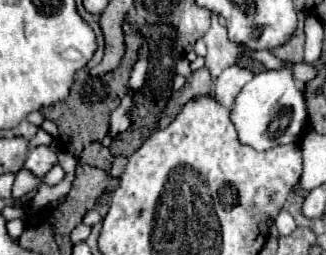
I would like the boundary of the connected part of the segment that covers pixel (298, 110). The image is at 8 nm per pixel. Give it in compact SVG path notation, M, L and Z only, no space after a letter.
M267 70L253 76L253 80L249 80L235 98L231 108L231 122L237 130L239 142L255 150L267 150L297 142L307 126L307 108L303 92L293 82L291 70Z

